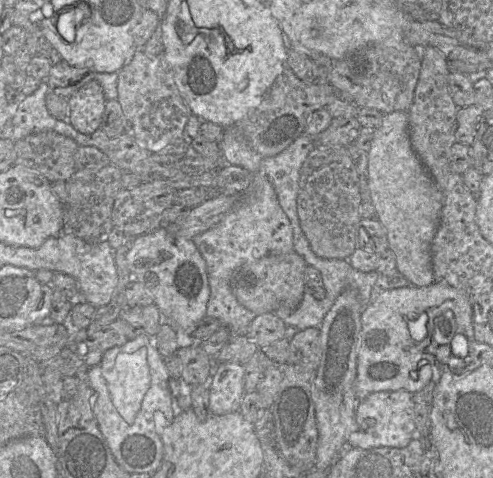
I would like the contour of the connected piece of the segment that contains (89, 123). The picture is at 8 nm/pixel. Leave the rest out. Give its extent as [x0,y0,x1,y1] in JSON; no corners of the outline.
[67,79,106,134]

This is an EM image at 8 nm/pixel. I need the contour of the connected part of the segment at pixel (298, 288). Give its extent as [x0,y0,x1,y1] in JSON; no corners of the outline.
[231,251,306,315]

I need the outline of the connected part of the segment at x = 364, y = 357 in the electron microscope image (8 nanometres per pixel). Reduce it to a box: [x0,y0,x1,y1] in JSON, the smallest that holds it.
[354,281,474,400]

